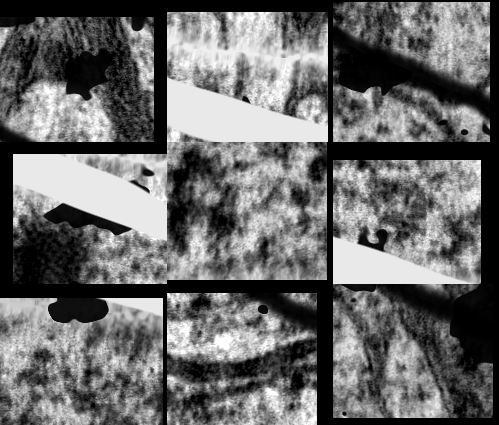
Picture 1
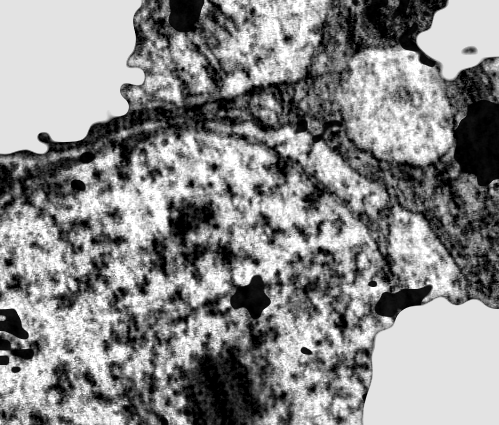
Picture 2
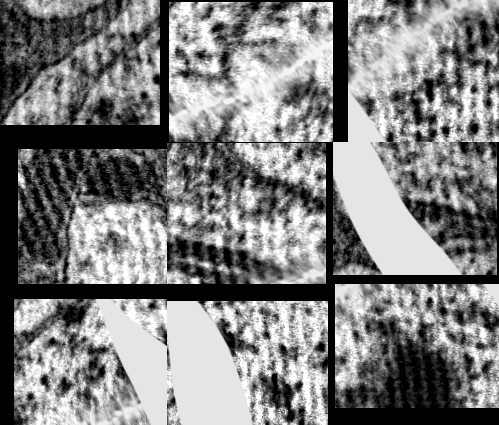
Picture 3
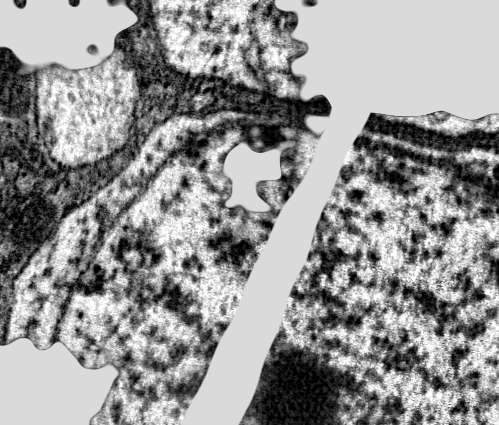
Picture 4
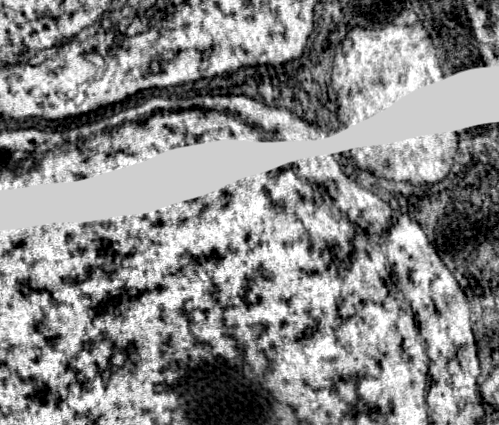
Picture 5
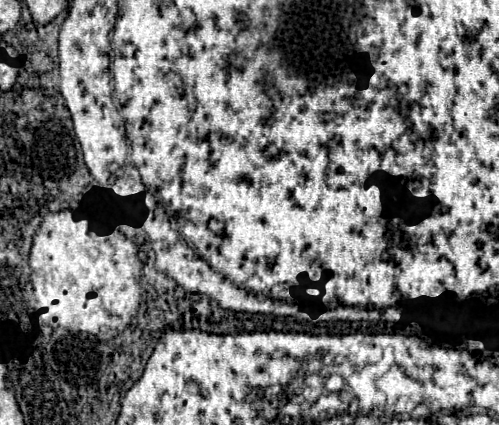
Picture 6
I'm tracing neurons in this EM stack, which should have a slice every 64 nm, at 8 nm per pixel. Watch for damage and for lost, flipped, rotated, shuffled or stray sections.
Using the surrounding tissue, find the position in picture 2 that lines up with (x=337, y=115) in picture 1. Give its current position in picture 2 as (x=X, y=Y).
(x=163, y=164)

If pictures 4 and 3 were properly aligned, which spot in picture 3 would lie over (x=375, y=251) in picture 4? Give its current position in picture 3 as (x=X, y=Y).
(x=378, y=100)

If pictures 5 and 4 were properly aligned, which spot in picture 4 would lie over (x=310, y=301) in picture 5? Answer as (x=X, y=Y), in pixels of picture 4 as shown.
(x=175, y=270)

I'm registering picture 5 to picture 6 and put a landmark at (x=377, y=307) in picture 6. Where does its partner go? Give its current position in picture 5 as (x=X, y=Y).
(x=100, y=133)

